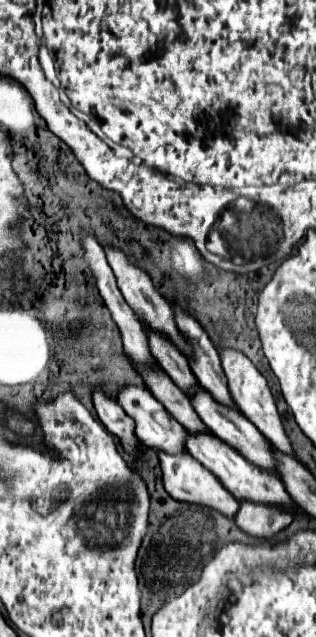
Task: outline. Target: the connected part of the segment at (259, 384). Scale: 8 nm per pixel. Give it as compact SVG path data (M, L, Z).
M222 348L220 350L220 358L222 358L222 368L224 368L224 374L228 378L228 388L230 388L230 394L234 398L234 402L238 404L238 408L244 412L244 416L280 450L280 452L286 452L290 456L294 456L294 450L290 448L290 438L286 436L284 428L282 428L282 420L280 420L280 414L276 410L276 402L272 398L272 392L266 384L266 378L258 372L258 368L238 350L230 350L230 348Z

